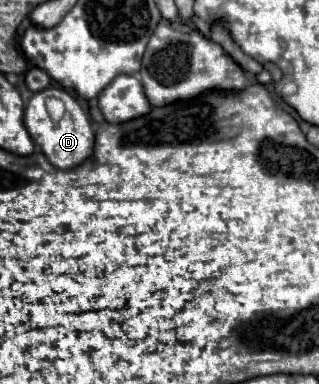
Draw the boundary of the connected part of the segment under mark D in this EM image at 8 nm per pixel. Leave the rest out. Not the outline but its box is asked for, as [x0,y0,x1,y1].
[25,86,95,168]

